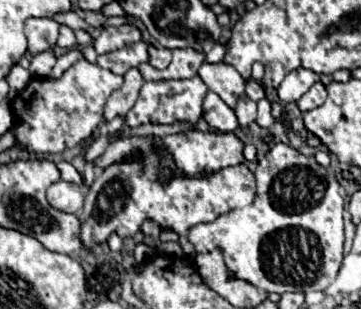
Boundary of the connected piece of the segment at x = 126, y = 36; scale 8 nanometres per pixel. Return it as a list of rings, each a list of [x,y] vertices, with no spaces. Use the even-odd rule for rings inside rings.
[[[120,25],[120,27],[106,27],[102,29],[100,37],[94,41],[94,49],[98,55],[112,53],[114,49],[122,49],[124,45],[140,41],[140,31],[132,25]]]

